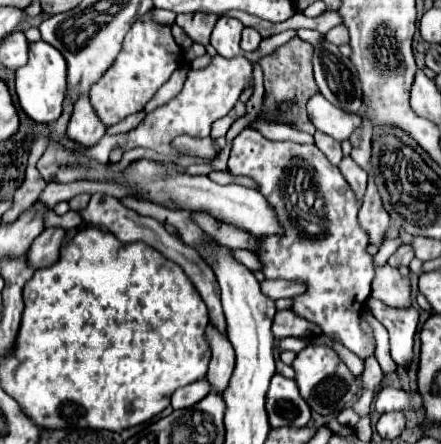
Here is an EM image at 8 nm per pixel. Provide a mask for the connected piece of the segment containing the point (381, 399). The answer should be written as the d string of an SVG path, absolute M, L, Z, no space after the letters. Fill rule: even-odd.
M385 386L377 392L375 396L375 410L385 414L385 412L395 412L395 410L401 410L401 412L413 412L413 414L425 414L423 412L423 404L421 404L421 396L419 394L409 394L405 390L399 390L399 388L391 388L391 386Z

